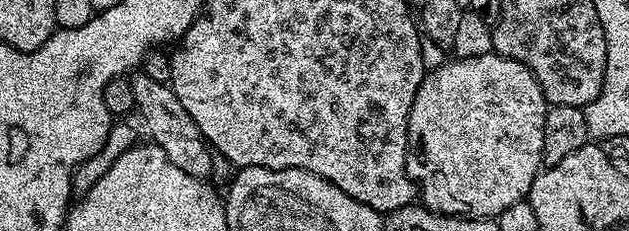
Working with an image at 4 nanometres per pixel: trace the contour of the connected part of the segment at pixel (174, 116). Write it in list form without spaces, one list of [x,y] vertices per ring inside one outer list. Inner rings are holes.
[[[142,71],[135,72],[130,78],[134,106],[137,114],[140,113],[147,135],[158,147],[164,149],[168,159],[179,166],[190,176],[207,178],[213,172],[213,156],[211,148],[199,131],[195,119],[190,117],[184,105],[177,100],[169,84],[151,79]]]

